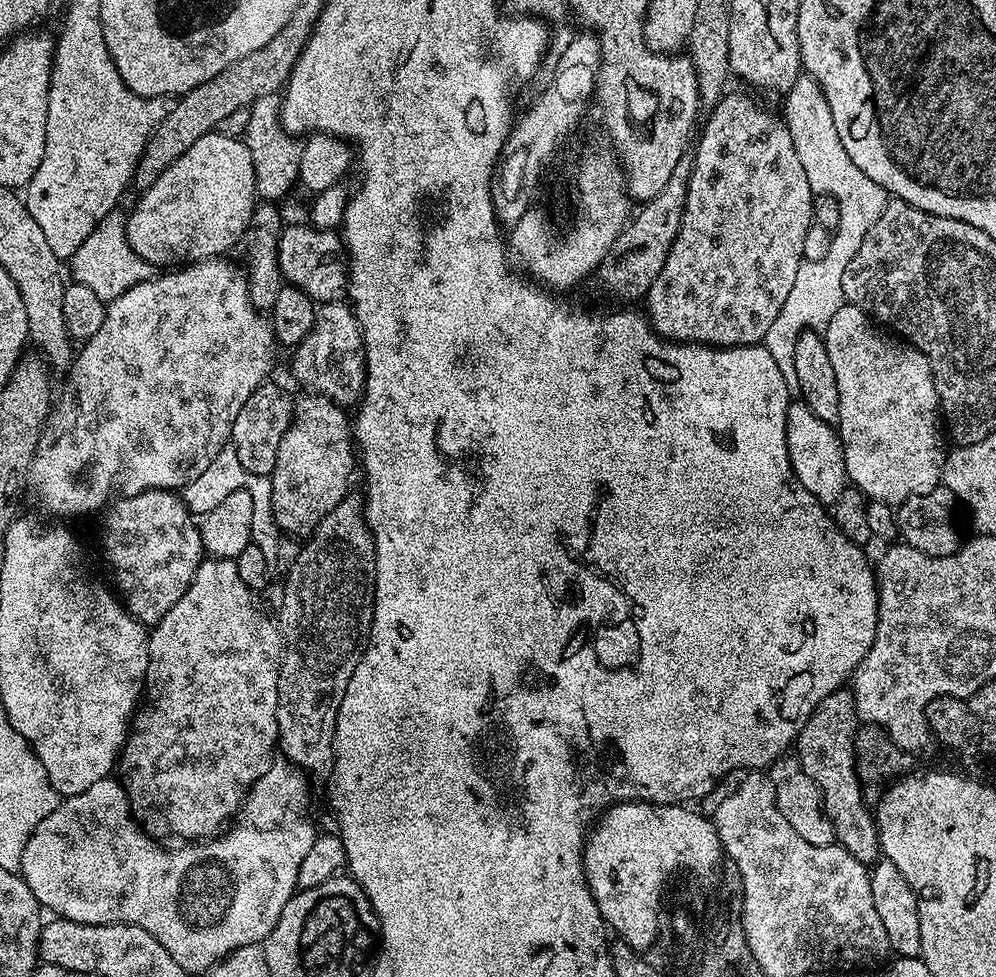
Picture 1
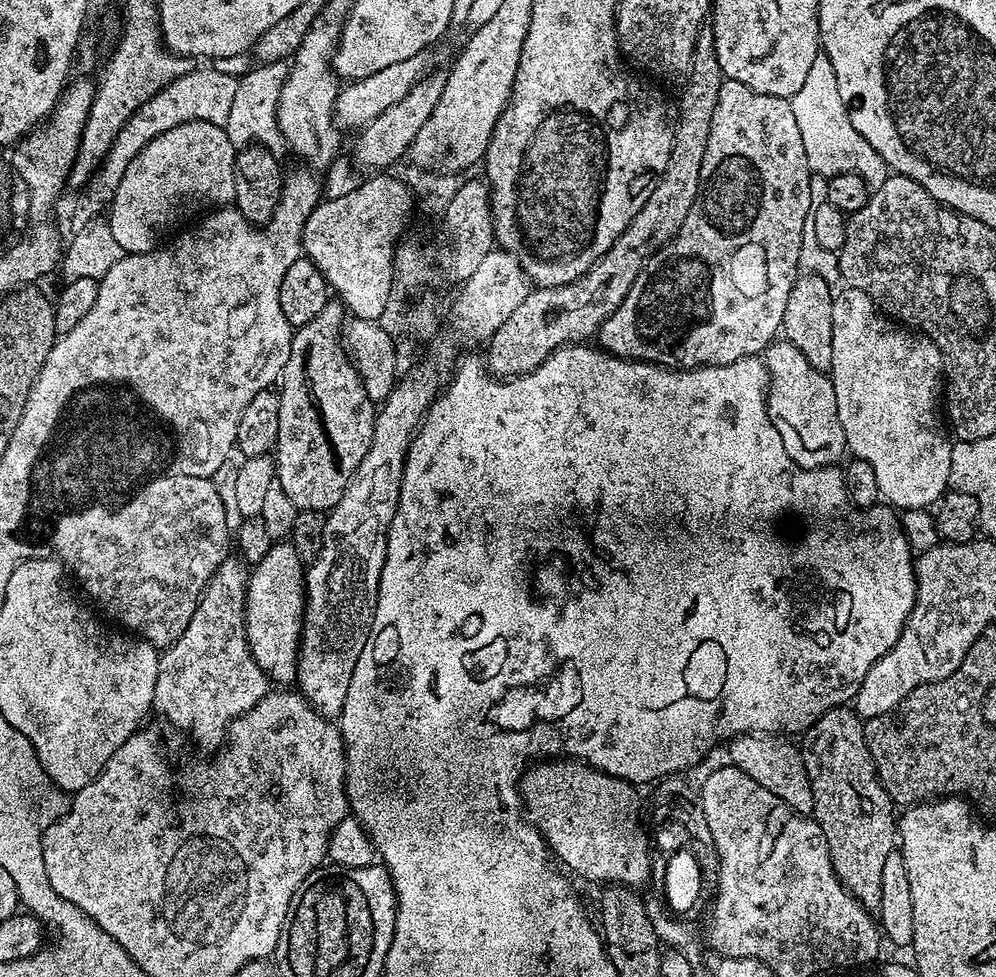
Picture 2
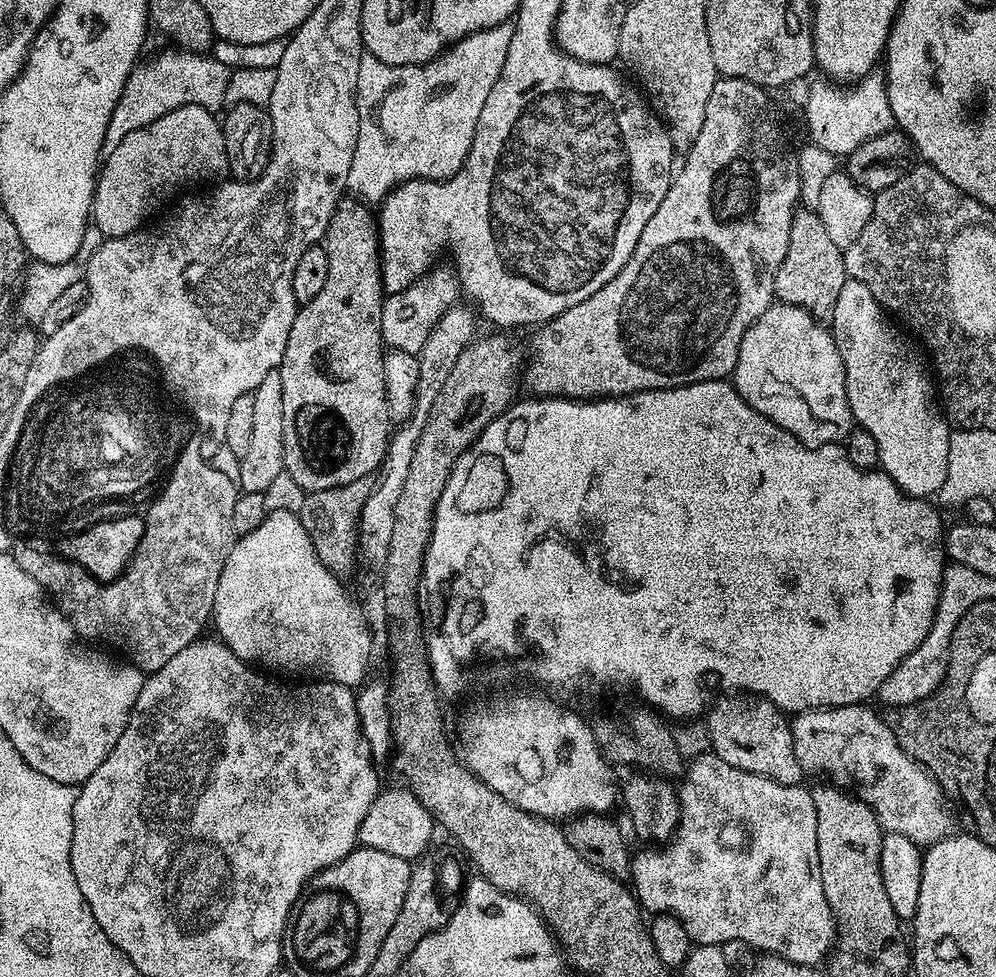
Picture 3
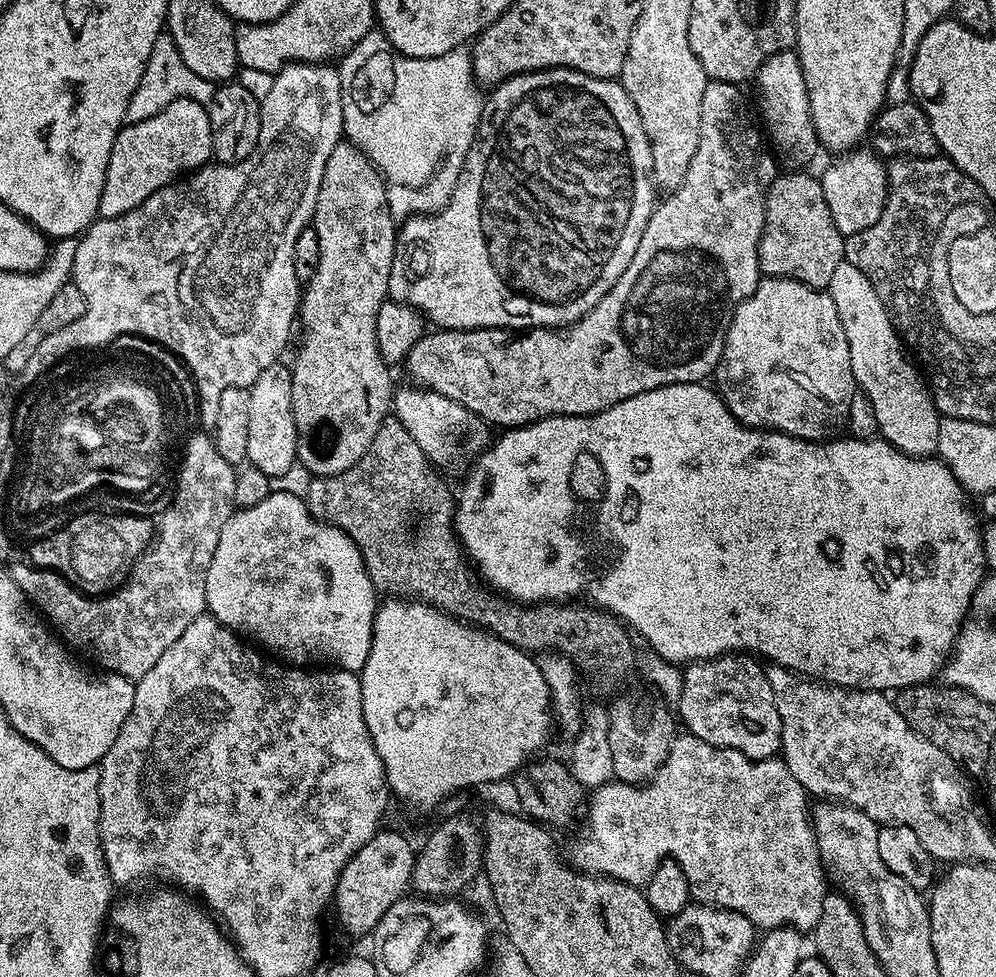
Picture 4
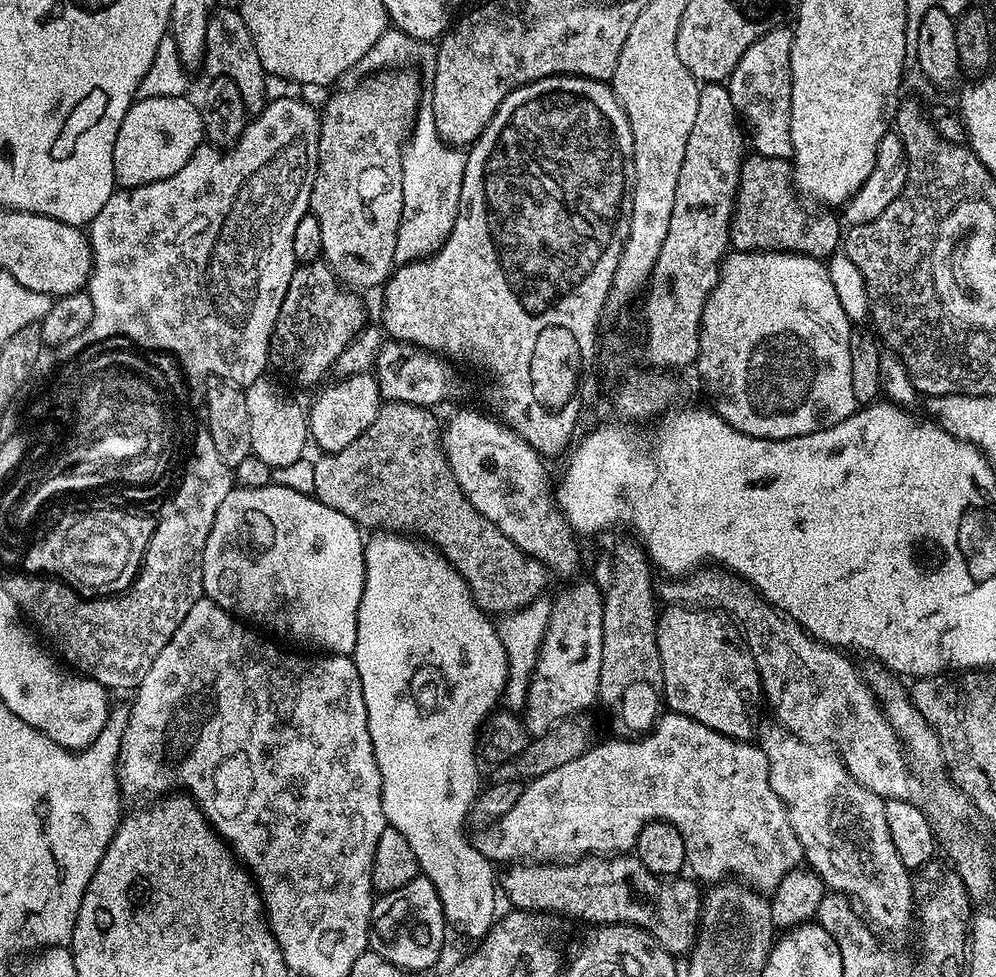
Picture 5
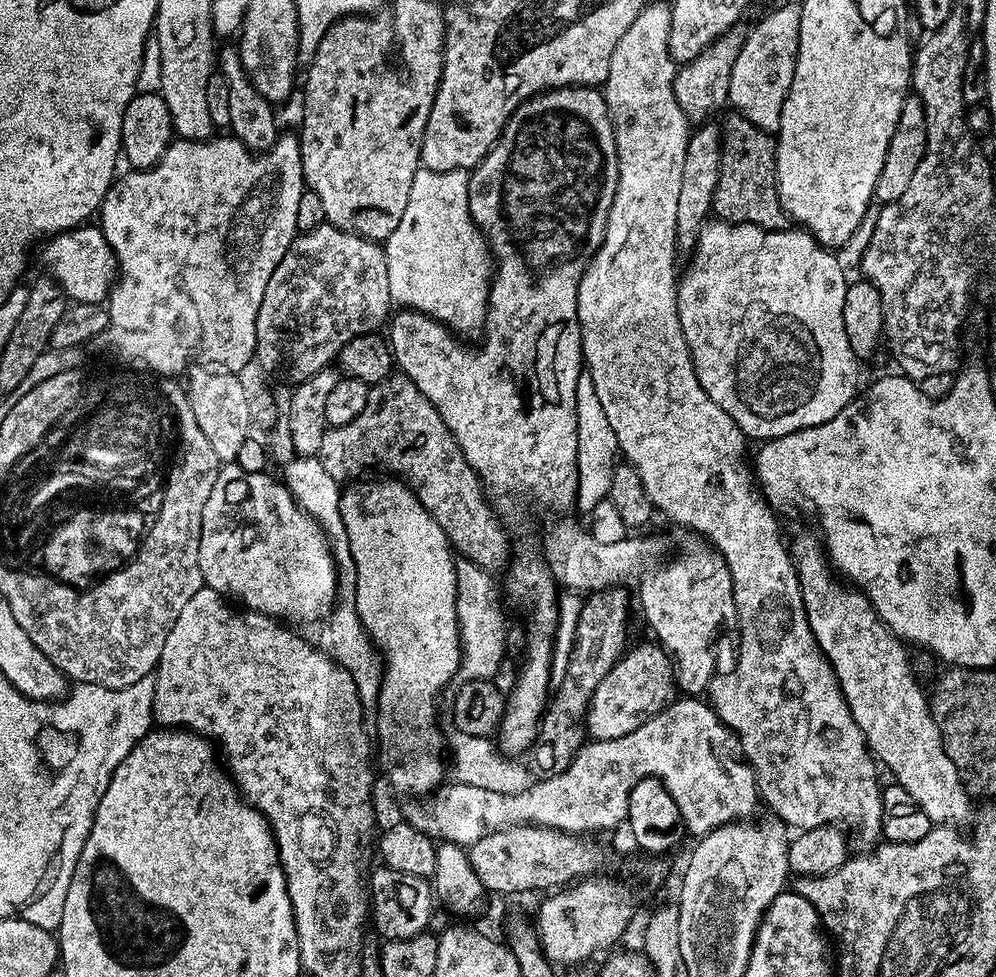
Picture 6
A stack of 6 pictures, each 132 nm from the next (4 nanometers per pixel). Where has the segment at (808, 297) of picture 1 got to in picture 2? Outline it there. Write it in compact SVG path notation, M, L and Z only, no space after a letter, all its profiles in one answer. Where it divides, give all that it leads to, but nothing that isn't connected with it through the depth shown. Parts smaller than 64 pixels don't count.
M821 54L814 58L814 66L810 66L810 70L806 74L806 83L799 88L798 94L794 94L790 99L794 110L794 119L797 120L798 130L802 134L802 147L806 150L806 162L815 175L829 178L852 172L860 175L872 190L880 188L882 182L886 182L886 178L890 174L889 166L880 157L878 150L874 150L874 146L870 146L870 142L866 142L866 138L862 138L862 134L858 134L858 130L854 130L848 117L848 105L842 102L842 94L839 93L834 66L828 61L827 56Z

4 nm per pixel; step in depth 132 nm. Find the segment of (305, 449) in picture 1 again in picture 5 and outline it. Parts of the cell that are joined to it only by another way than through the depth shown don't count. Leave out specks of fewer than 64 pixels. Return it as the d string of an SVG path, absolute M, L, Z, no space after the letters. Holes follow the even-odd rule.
M384 70L379 74L369 75L361 79L357 88L344 88L336 92L320 112L320 137L318 138L318 162L316 163L316 177L310 194L308 207L310 213L318 220L319 229L322 230L322 260L331 268L337 280L348 290L361 290L360 288L379 289L384 281L392 275L396 264L396 239L398 238L398 226L402 218L402 158L404 157L404 145L406 134L411 133L417 112L422 107L420 101L420 84L416 77L407 76L404 70ZM375 375L346 376L335 381L329 388L319 389L320 397L307 409L308 434L311 443L320 447L321 453L337 452L342 446L350 446L366 426L374 422L382 403L380 384Z

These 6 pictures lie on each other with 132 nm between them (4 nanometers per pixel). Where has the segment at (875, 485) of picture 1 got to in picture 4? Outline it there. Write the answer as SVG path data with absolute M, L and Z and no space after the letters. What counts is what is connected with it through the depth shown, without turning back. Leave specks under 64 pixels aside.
M845 259L835 268L826 291L830 298L834 298L834 307L842 321L842 331L845 332L846 342L850 346L850 370L856 379L856 387L866 398L870 398L870 406L874 406L874 415L878 418L880 427L879 435L908 456L931 457L938 446L938 426L942 417L925 377L923 380L919 370L912 365L913 357L906 351L904 341L896 333L886 306L882 306L878 290L870 286L870 278L866 278L866 274L858 270L858 266Z

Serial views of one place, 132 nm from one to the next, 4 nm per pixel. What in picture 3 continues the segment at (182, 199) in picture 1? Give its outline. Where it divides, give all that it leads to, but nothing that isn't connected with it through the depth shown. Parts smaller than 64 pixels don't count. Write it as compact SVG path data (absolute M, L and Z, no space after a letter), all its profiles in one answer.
M184 105L162 115L162 118L150 122L148 126L142 126L141 129L134 130L132 134L127 134L113 153L103 157L98 169L96 193L92 199L92 214L90 217L94 227L106 238L137 232L161 211L159 208L163 206L164 200L170 199L171 196L177 195L176 197L179 197L185 191L183 188L187 184L204 186L209 182L216 182L227 177L229 171L226 143L223 142L221 121L217 118L215 120L215 118L216 116L211 111L204 109L202 106Z

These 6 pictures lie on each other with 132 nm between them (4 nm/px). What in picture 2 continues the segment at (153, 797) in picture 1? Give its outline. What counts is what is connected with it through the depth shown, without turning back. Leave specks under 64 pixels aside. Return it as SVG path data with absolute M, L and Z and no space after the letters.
M236 558L224 559L204 587L186 630L182 630L182 634L169 648L160 652L158 682L154 682L152 699L155 715L173 724L178 731L185 732L194 743L211 750L221 747L232 721L249 712L270 691L268 676L254 662L248 650L248 640L244 636L245 587L245 565Z

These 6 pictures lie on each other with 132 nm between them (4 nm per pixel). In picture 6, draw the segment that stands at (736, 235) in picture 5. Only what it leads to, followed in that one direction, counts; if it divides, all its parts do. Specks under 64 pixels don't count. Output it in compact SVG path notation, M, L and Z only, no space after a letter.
M731 114L722 120L720 129L720 173L718 186L714 190L712 212L715 219L725 220L727 224L753 224L771 232L778 232L789 227L790 221L776 189L776 141L773 133L763 132L739 114Z

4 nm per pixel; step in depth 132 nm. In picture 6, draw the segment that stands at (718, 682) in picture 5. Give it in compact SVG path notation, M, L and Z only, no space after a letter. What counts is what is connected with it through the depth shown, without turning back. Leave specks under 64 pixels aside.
M711 546L704 547L684 553L665 568L657 567L639 585L640 612L656 635L655 643L672 658L677 689L692 698L707 693L708 683L717 675L716 652L712 647L720 631L735 629L738 624L730 570L720 552Z

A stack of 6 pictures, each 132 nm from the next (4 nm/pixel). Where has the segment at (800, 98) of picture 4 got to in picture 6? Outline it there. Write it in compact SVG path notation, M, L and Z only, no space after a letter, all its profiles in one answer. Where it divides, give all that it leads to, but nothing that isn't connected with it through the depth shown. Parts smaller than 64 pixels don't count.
M784 4L768 12L752 29L747 29L734 70L730 70L728 104L763 132L780 131L782 106L794 82L794 66L800 45L800 4Z

